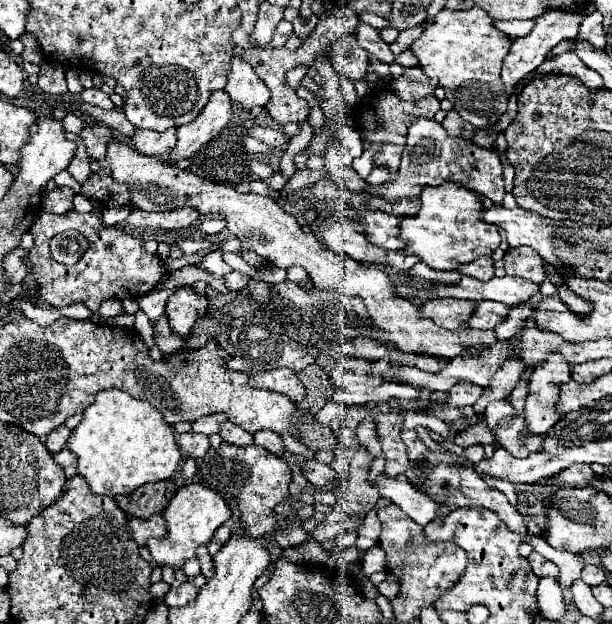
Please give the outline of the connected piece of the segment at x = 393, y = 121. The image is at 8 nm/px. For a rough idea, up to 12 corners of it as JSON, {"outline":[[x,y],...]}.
{"outline":[[390,87],[372,89],[354,105],[364,147],[382,143],[372,157],[396,179],[407,129],[406,115],[432,119],[434,94],[400,99]]}

